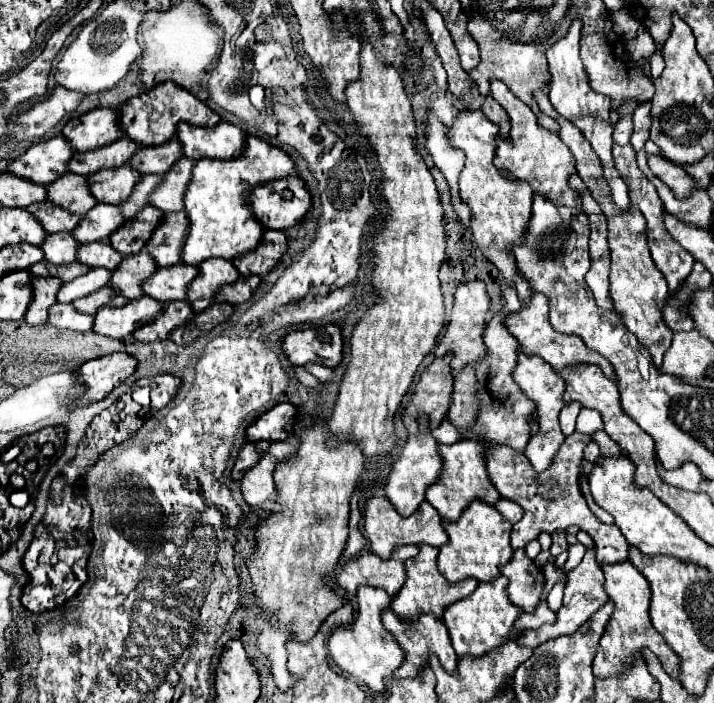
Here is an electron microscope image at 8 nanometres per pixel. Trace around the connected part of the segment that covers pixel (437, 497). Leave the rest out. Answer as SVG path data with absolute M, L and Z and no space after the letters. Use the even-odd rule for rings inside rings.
M459 441L453 445L439 445L439 455L443 459L443 471L437 477L437 481L427 489L427 501L439 511L443 519L459 519L463 509L475 499L485 499L493 505L501 497L487 475L487 465L483 459L485 445L481 441Z

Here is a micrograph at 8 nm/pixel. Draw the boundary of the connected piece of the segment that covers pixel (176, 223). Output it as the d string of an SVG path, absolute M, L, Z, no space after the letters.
M185 211L179 213L165 213L161 223L153 229L145 249L155 259L157 267L171 267L181 261L183 239L187 235L187 215Z

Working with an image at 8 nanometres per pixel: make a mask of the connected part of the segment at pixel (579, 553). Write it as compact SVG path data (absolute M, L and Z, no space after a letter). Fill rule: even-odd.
M581 543L569 544L568 546L568 559L562 567L555 564L555 558L550 557L549 561L560 571L569 572L574 569L583 559L586 548Z

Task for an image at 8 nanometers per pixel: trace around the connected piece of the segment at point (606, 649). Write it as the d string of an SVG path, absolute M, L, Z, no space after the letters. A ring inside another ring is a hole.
M629 561L615 563L615 565L603 565L601 569L605 573L605 591L607 591L609 599L615 603L615 611L605 627L605 633L599 639L597 655L593 661L593 675L595 677L609 677L613 673L621 673L629 667L631 655L635 651L641 651L641 647L649 647L651 651L655 651L655 655L659 657L665 671L677 679L679 659L671 651L671 647L665 643L665 639L655 631L655 627L651 625L651 619L649 619L651 587L649 587L647 579Z

